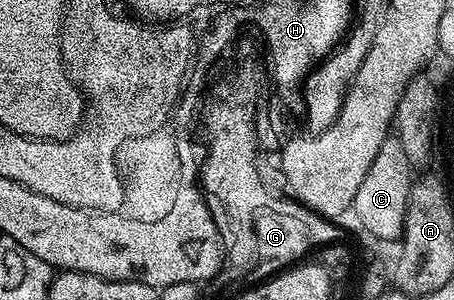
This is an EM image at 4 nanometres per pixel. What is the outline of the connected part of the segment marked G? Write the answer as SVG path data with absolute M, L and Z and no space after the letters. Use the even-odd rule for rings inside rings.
M241 42L241 46L237 46L237 54L233 54L233 70L225 70L225 74L221 74L221 82L217 82L217 86L213 86L213 98L209 98L209 111L211 111L209 127L204 131L209 138L209 155L206 158L204 155L205 167L201 170L201 178L199 177L200 185L209 197L209 210L213 213L213 219L217 221L217 227L223 232L228 231L228 237L230 234L234 238L233 243L230 245L228 243L228 251L238 254L250 252L249 260L247 258L247 278L250 278L250 283L253 284L260 283L262 280L300 263L304 259L301 257L308 250L316 251L328 243L336 243L339 238L336 221L314 214L309 207L302 206L292 197L272 195L264 192L261 186L258 186L257 175L253 173L252 167L252 125L257 121L253 116L253 94L257 90L257 78L261 78L261 66L257 66L257 58L253 58L253 50L249 50L249 46L245 46L245 42ZM243 200L253 200L254 202L254 204L247 205L244 212Z

